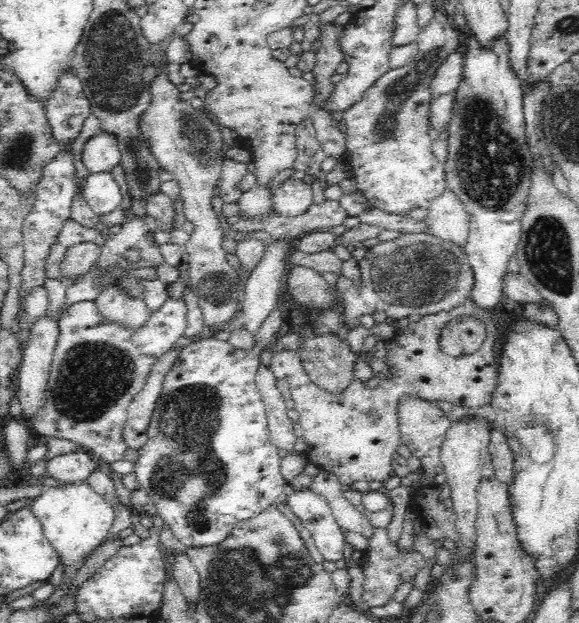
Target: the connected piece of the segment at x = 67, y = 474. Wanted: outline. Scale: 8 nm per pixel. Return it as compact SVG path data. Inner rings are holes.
M88 451L63 453L47 457L46 472L50 481L60 483L80 482L87 480L90 473L97 467L98 460Z

